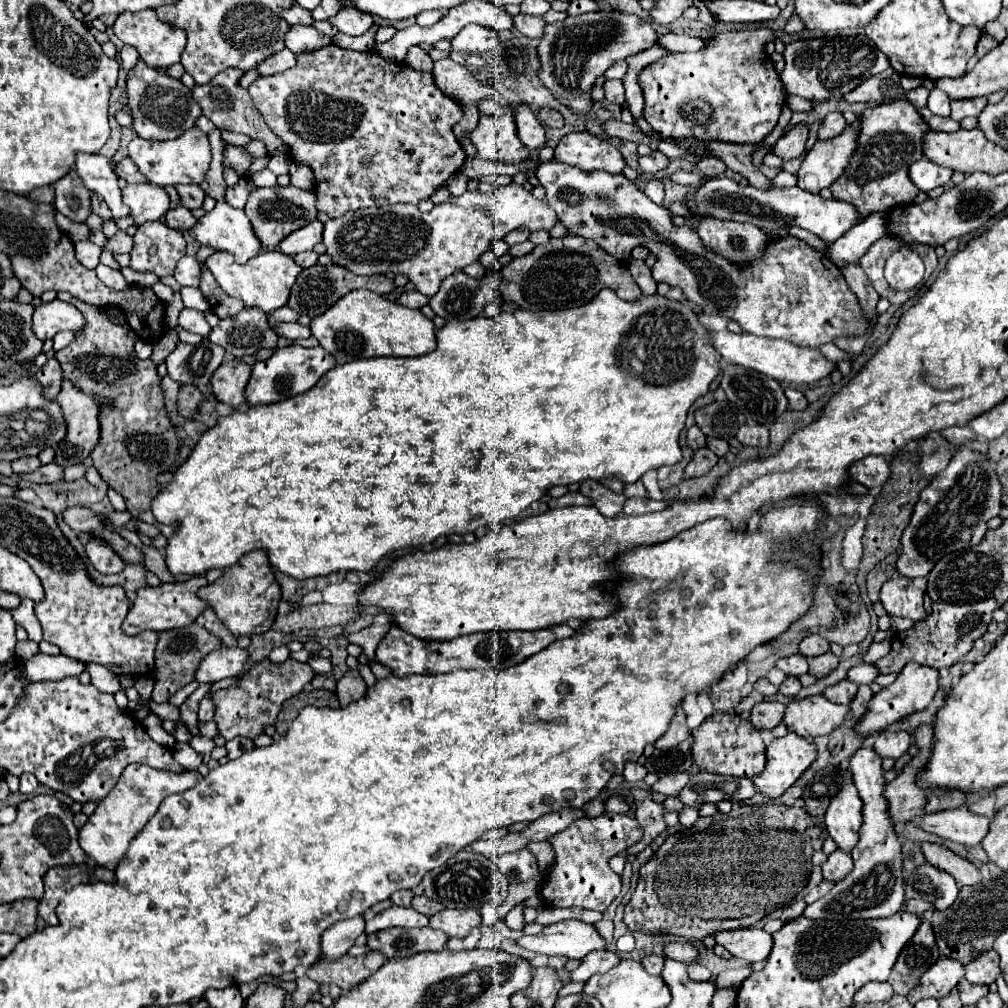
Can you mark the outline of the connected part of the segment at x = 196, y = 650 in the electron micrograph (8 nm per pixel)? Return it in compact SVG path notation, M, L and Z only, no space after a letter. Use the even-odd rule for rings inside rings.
M190 624L186 628L162 632L158 638L158 646L156 646L156 668L154 668L154 680L156 682L154 682L152 698L156 702L168 702L168 698L174 692L178 692L188 682L194 680L194 672L196 672L200 660L206 654L210 654L212 650L218 650L220 646L222 646L222 640L198 624Z

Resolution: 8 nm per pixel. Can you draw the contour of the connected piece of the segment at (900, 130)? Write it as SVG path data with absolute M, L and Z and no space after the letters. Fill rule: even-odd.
M894 100L890 104L864 110L852 124L858 130L860 148L848 160L844 174L830 186L836 200L846 200L858 208L864 216L872 212L884 212L896 206L910 204L920 192L908 176L908 168L914 160L924 156L924 134L930 130L926 120L908 100ZM868 144L868 162L864 160L864 146Z

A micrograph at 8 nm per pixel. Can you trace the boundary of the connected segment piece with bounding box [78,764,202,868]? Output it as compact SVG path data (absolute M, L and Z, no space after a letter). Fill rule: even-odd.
M128 764L122 772L122 778L118 778L116 786L110 790L110 796L106 796L102 802L98 802L96 812L92 816L88 816L88 822L79 829L80 847L97 865L114 868L126 854L130 840L156 814L160 802L170 794L184 792L184 790L196 786L200 780L202 780L202 776L196 770L184 770L184 772L176 774L170 770L154 770L146 764Z

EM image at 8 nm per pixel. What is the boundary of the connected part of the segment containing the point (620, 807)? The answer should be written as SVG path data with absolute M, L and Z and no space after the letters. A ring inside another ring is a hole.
M611 796L605 804L606 812L626 814L629 810L629 805L621 796Z

